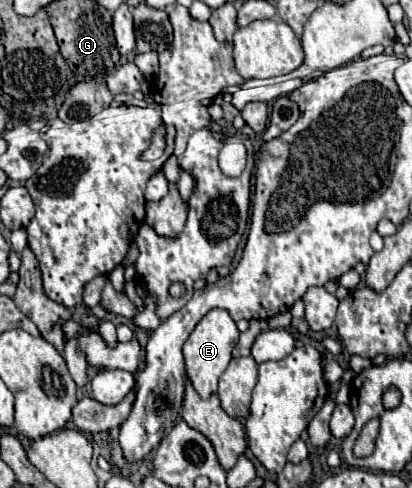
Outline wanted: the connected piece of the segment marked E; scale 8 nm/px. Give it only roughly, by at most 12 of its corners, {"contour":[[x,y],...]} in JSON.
{"contour":[[211,309],[183,345],[199,397],[217,391],[239,329]]}

